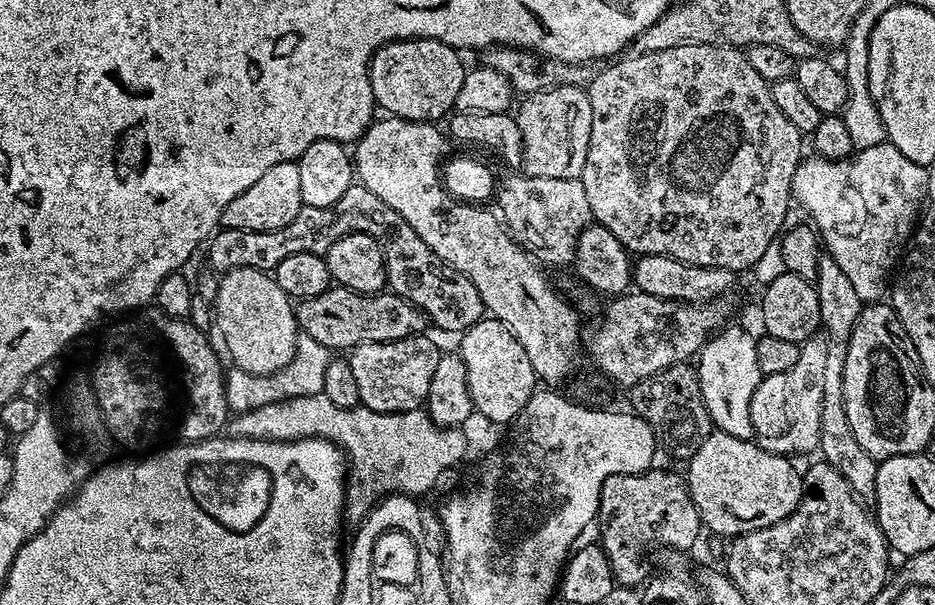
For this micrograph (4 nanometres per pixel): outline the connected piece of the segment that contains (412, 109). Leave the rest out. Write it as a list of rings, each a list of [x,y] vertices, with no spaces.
[[[391,40],[383,44],[368,63],[368,85],[372,88],[377,105],[385,108],[383,111],[387,115],[397,116],[399,120],[440,122],[455,109],[458,90],[462,90],[466,64],[460,61],[460,56],[457,49],[437,40]]]

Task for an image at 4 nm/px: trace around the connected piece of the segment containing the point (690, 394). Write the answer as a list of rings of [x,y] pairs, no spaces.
[[[691,363],[675,364],[642,378],[632,385],[630,395],[631,411],[648,423],[659,447],[677,456],[681,462],[691,460],[698,446],[702,446],[704,439],[714,431],[706,402],[702,398],[698,374]]]

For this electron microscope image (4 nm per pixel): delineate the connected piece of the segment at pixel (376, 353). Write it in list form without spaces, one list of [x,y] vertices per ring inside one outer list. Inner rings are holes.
[[[428,334],[402,338],[394,342],[366,342],[351,349],[347,357],[350,370],[354,370],[354,382],[358,382],[360,404],[372,412],[415,412],[428,399],[430,378],[434,378],[434,370],[438,366],[441,349],[436,349],[434,341]]]

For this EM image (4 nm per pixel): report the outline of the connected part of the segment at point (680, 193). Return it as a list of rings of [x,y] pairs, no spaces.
[[[679,44],[670,50],[654,50],[653,52],[638,52],[628,54],[625,60],[616,58],[611,61],[596,77],[587,85],[586,91],[590,98],[590,114],[592,115],[592,125],[590,126],[590,146],[586,150],[586,166],[582,166],[582,174],[578,179],[582,182],[582,186],[586,190],[586,202],[590,202],[590,210],[592,211],[592,220],[595,223],[606,226],[606,230],[610,230],[610,234],[614,234],[614,238],[618,238],[618,242],[622,242],[622,246],[627,248],[629,253],[639,254],[640,256],[669,256],[678,262],[686,262],[690,266],[702,266],[703,268],[721,268],[733,274],[739,274],[747,270],[755,269],[758,258],[762,258],[762,254],[768,247],[770,242],[774,242],[781,235],[782,229],[785,227],[784,219],[788,216],[788,207],[793,207],[794,197],[792,194],[792,179],[794,178],[794,170],[798,170],[800,161],[806,152],[805,137],[798,130],[798,126],[793,126],[782,114],[782,110],[778,110],[777,104],[774,102],[774,94],[768,81],[762,78],[762,74],[758,74],[758,70],[754,70],[754,66],[750,66],[747,55],[739,48],[729,48],[727,44]]]

